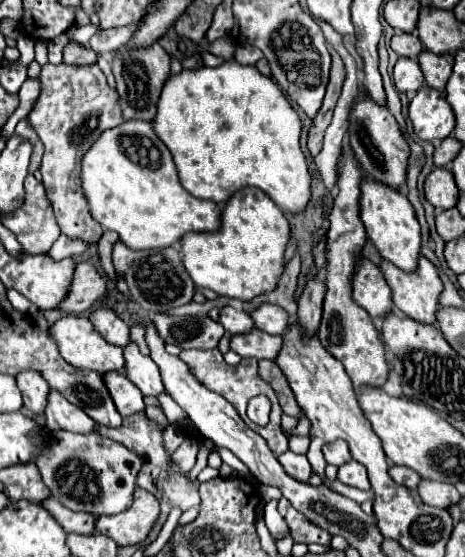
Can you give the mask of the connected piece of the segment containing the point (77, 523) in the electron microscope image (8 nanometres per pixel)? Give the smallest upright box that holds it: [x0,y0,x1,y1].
[41,498,95,534]

